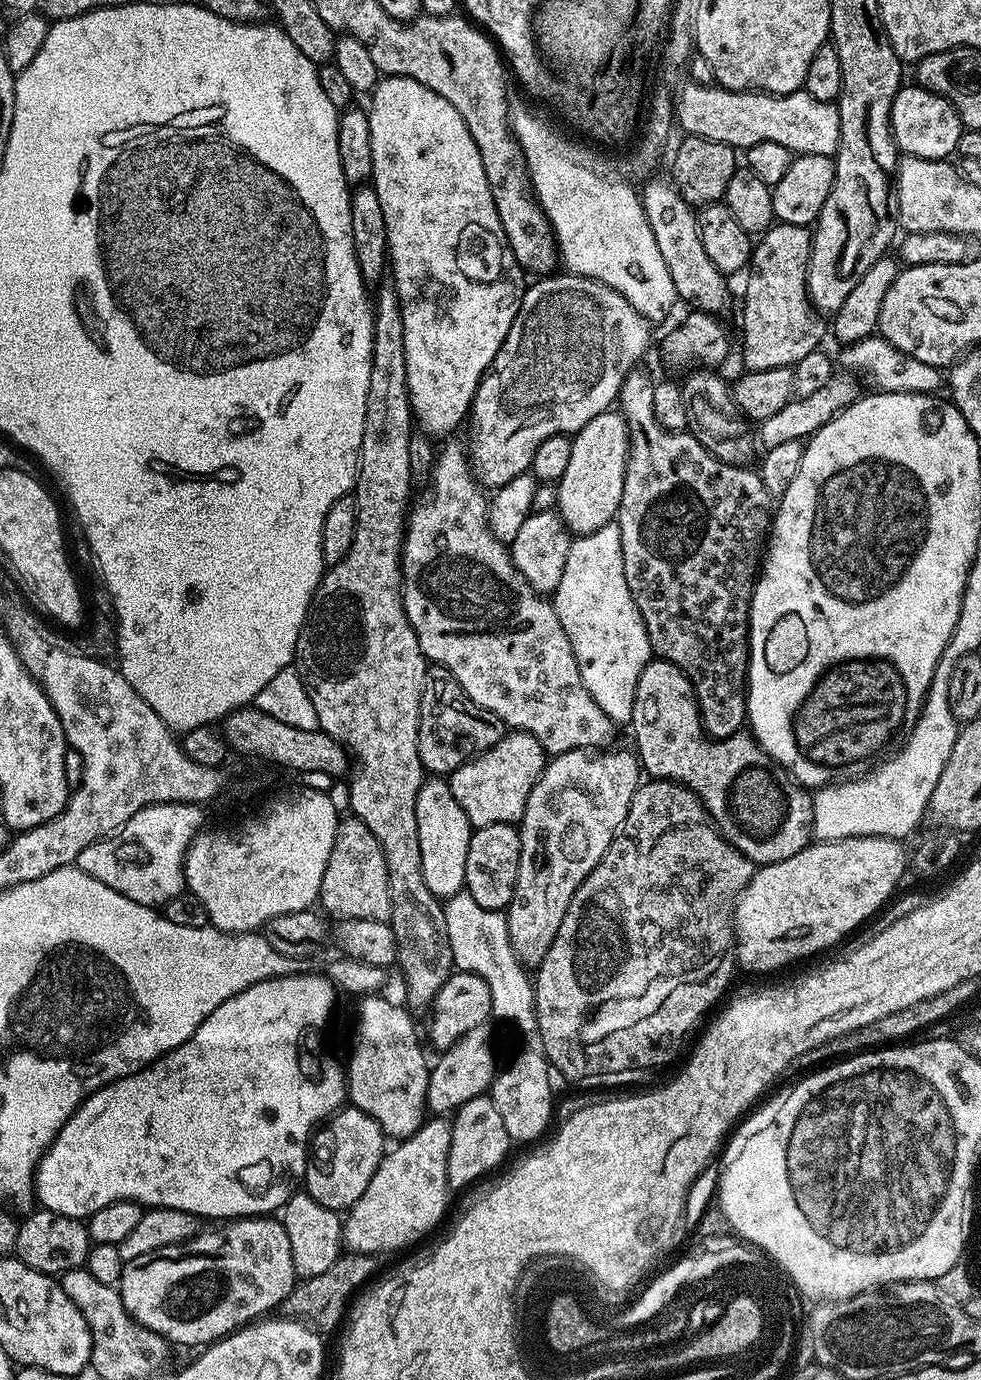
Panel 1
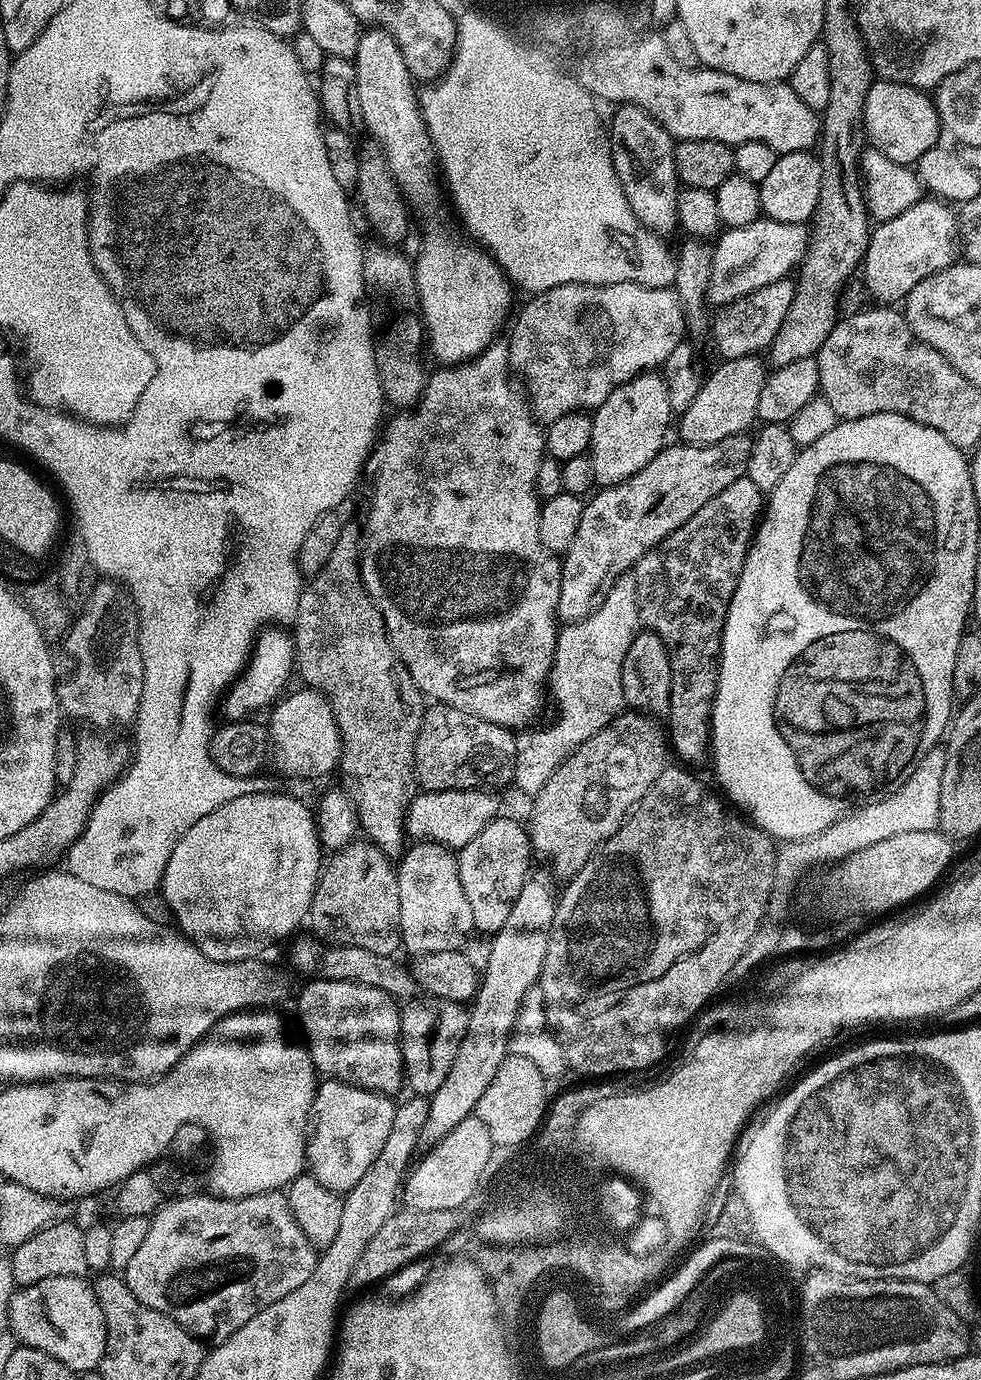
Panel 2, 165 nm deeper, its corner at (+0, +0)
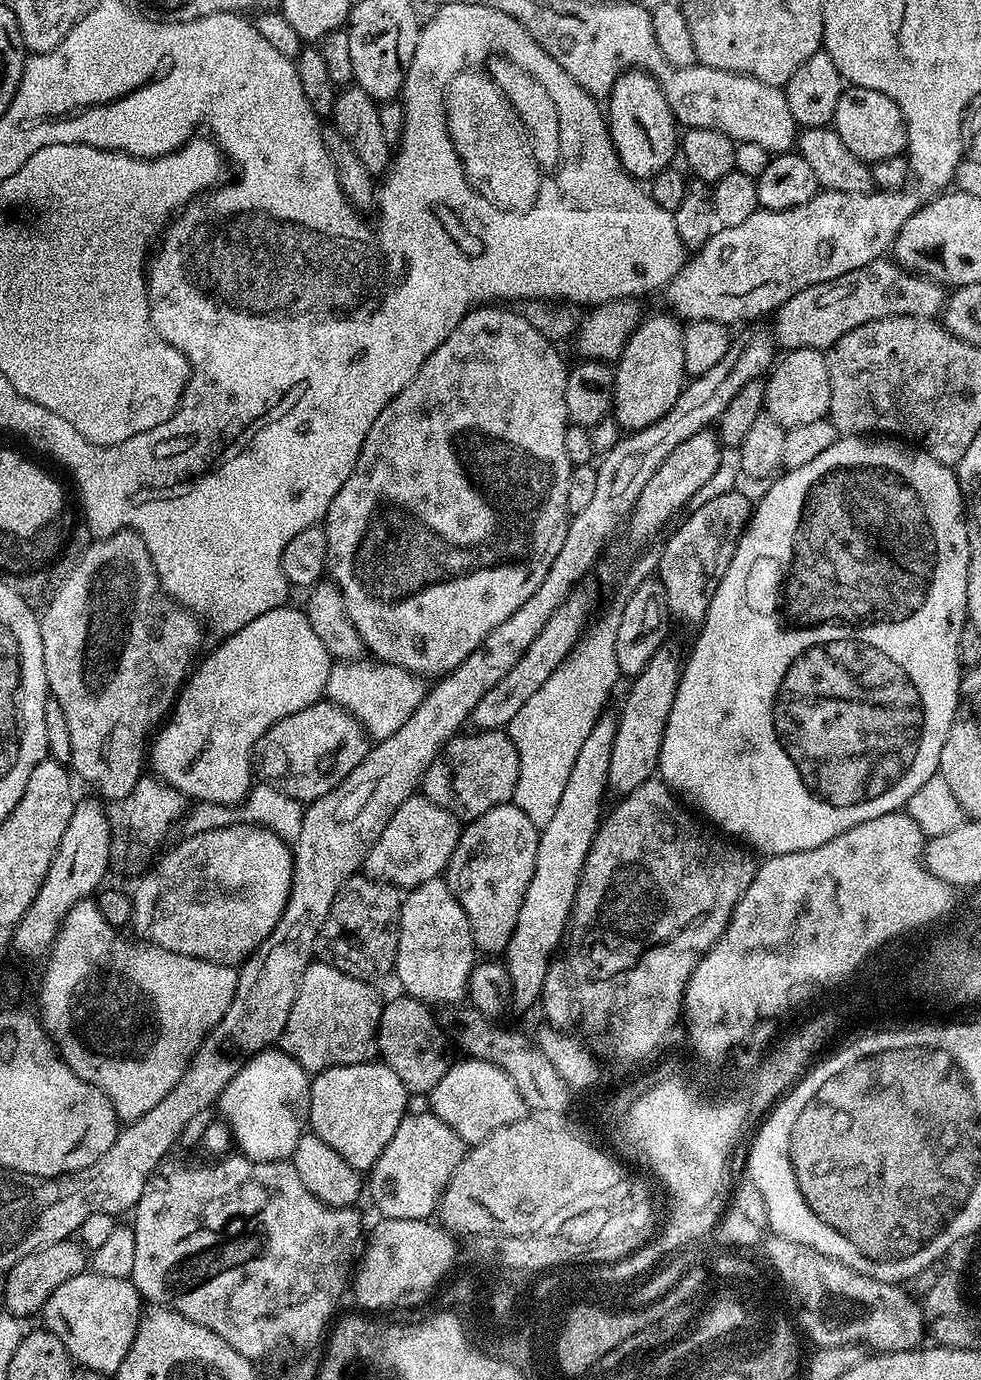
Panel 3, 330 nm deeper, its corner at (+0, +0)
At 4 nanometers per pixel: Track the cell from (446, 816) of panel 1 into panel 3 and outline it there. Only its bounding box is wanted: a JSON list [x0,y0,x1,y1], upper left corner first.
[394,878,478,1006]

